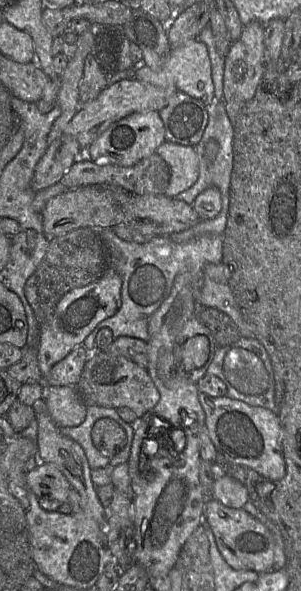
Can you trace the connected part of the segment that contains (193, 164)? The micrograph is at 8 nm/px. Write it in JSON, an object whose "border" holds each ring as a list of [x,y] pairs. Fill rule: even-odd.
{"border":[[[164,142],[155,153],[166,161],[171,170],[165,196],[175,197],[195,184],[199,175],[195,147]]]}

